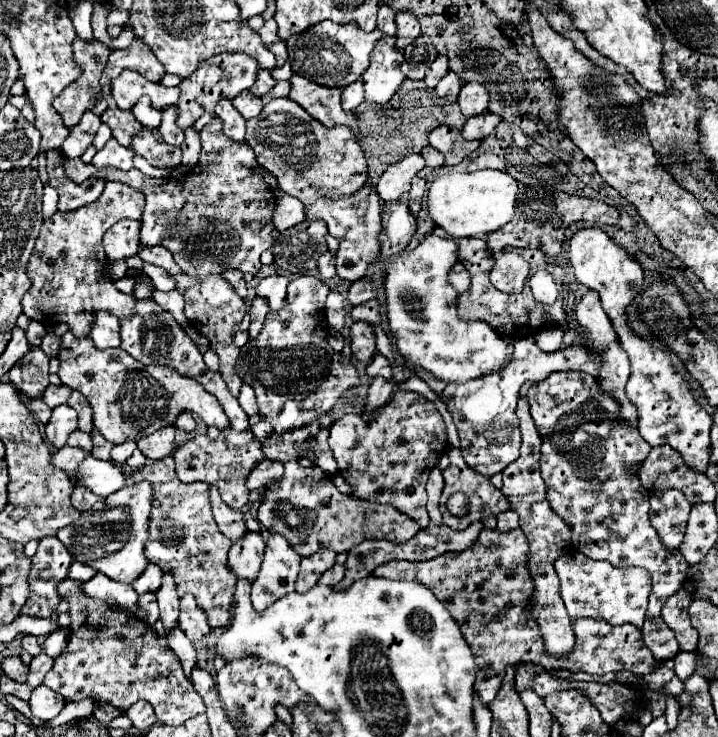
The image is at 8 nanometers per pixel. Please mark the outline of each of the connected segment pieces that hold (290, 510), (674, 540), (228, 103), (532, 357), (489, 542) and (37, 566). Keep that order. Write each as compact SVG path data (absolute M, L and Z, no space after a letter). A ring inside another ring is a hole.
M324 413L316 421L292 429L284 435L262 433L262 453L270 461L280 461L284 465L284 475L278 481L272 481L264 489L264 499L258 507L258 521L268 529L282 533L288 543L294 545L296 553L300 557L308 557L316 553L318 549L332 549L336 553L350 551L354 545L366 539L386 539L394 543L406 543L410 537L414 537L420 529L418 521L412 517L406 517L392 505L380 505L372 501L358 499L354 495L342 495L336 485L318 469L304 469L300 465L300 445L308 441L310 437L318 435L322 429L330 429L332 425L332 413ZM308 473L316 473L308 481Z
M680 491L650 495L650 523L668 551L676 551L682 545L690 509L692 505Z
M224 99L216 105L216 115L222 119L222 131L234 139L234 141L244 141L244 133L246 133L246 119L236 111L236 107L232 105L232 99Z
M522 337L514 341L514 353L512 361L500 369L498 373L490 373L466 383L450 383L442 391L442 399L448 405L448 411L454 417L458 435L460 435L460 449L468 465L472 469L484 473L486 477L492 477L506 469L506 465L518 457L520 449L520 429L518 429L518 417L516 417L516 395L518 389L526 381L540 381L556 371L584 371L590 375L598 375L602 369L602 361L596 353L588 353L586 347L574 345L562 351L544 353L536 347L532 337Z
M484 527L474 545L460 553L448 551L430 561L388 561L374 569L378 577L420 581L436 591L436 597L450 611L474 653L478 699L484 705L496 697L508 665L550 665L550 657L544 657L540 631L528 621L532 581L526 569L526 555L528 541L520 527L506 533Z
M44 537L38 543L38 551L32 557L32 581L28 601L22 615L48 619L58 605L56 585L68 575L68 567L72 563L72 555L56 537Z

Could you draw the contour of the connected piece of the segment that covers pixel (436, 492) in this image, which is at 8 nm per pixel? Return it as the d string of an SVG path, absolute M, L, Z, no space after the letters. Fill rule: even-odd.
M438 468L432 469L428 485L426 485L426 491L428 491L428 515L436 525L442 523L442 515L440 515L440 509L438 509L438 499L440 499L440 493L442 493L443 488L444 478L442 471Z

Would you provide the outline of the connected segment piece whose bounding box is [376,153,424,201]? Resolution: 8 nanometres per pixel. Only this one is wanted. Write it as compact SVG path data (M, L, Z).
M420 153L406 155L402 161L392 163L380 177L376 191L384 201L396 201L402 193L410 191L412 177L424 167L424 157Z

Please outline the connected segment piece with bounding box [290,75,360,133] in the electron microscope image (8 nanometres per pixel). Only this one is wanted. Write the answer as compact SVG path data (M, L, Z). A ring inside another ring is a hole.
M294 75L290 83L292 83L290 99L302 105L324 127L344 125L352 129L354 133L358 131L360 119L356 117L354 111L344 111L340 107L340 89L338 87L318 85L318 83L308 81L302 75Z

